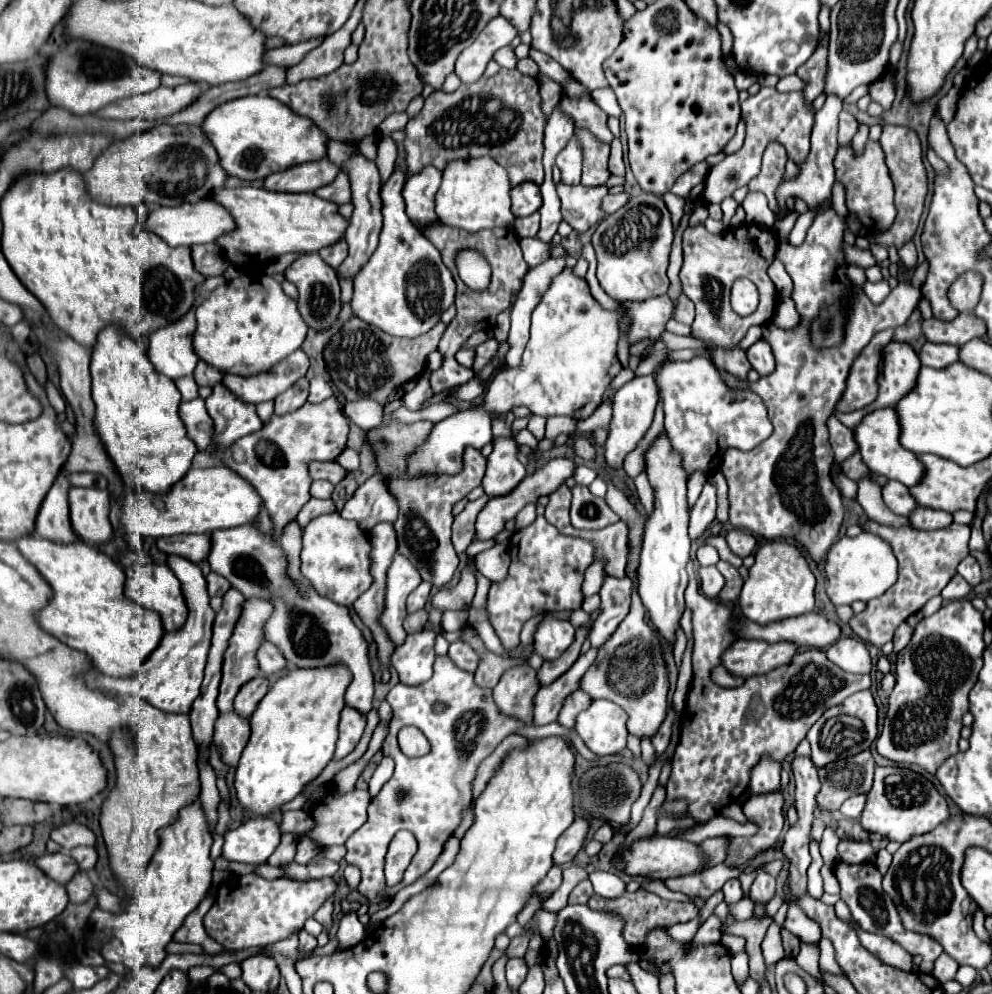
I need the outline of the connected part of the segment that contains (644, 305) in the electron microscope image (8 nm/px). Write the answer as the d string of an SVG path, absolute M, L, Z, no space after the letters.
M667 295L635 303L631 301L619 307L621 311L631 311L631 345L643 339L659 339L673 315L673 303Z

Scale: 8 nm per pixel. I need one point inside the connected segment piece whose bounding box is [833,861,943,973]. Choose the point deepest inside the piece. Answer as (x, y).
(861, 889)

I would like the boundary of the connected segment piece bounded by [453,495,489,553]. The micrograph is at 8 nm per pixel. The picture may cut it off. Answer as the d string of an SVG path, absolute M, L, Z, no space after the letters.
M487 495L475 499L475 501L469 501L467 507L455 517L455 523L453 523L453 545L455 545L455 551L457 553L463 553L469 543L475 539L475 519L479 515L479 511L485 507L485 503L489 501Z

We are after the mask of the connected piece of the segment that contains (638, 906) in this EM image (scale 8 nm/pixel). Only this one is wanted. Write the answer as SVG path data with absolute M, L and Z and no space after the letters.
M639 889L635 893L625 893L619 899L605 899L601 895L593 895L587 905L591 905L593 909L599 909L599 911L619 913L619 917L623 917L623 923L625 923L625 927L623 927L623 939L627 941L627 945L631 945L637 951L643 949L645 937L647 937L649 931L653 931L653 929L669 929L669 927L673 927L677 923L685 923L685 921L695 919L697 913L699 913L699 909L693 903L665 901L665 899L657 897L655 893L645 891L645 889Z

